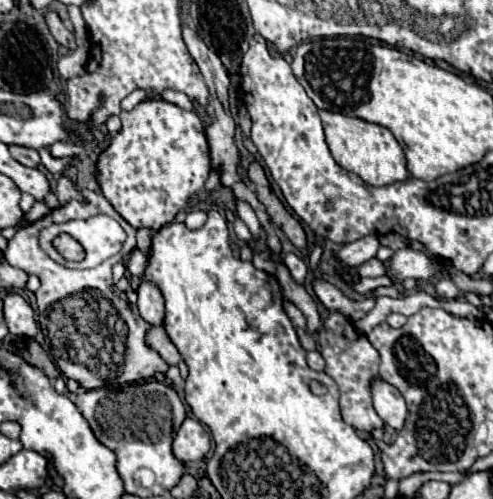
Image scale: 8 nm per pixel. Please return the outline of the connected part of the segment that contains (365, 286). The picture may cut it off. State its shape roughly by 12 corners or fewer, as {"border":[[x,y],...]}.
{"border":[[357,278],[353,292],[365,296],[377,286],[391,286],[391,278]]}

